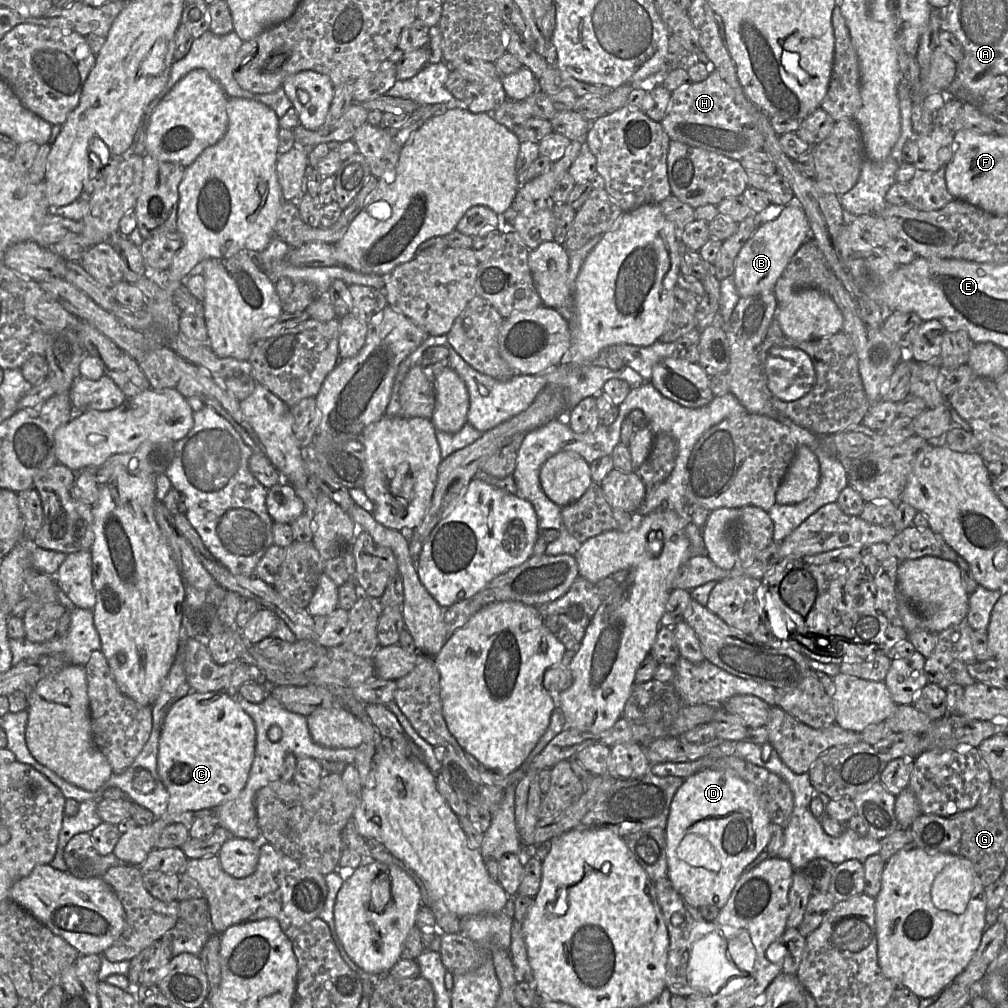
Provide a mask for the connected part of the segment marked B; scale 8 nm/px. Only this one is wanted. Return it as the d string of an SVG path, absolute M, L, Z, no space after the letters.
M792 202L782 207L779 216L758 225L738 253L734 281L739 297L774 292L775 284L800 246L810 238L810 225L803 208Z

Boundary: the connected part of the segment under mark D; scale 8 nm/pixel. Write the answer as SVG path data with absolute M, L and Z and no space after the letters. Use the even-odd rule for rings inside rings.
M703 769L687 777L673 797L665 827L667 877L674 889L696 909L709 905L723 908L747 866L765 851L771 823L753 790L736 774ZM687 834L698 834L712 844L721 863L718 872L691 866L678 858L677 848Z

